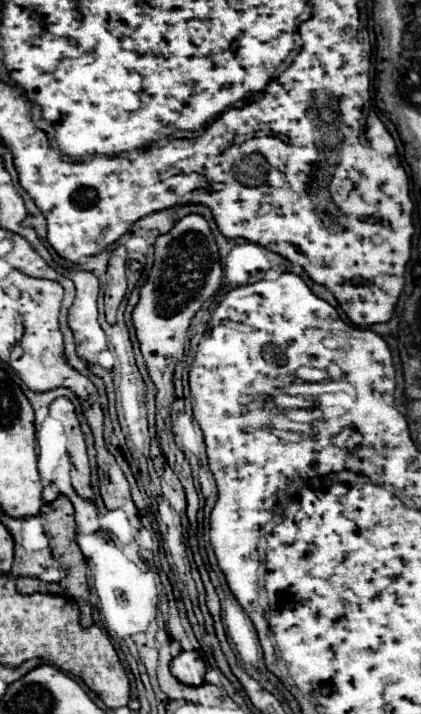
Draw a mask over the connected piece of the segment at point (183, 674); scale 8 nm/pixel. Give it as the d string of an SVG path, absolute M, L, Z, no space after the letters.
M195 650L181 652L177 658L173 658L171 672L181 684L187 686L201 686L205 682L205 664Z

